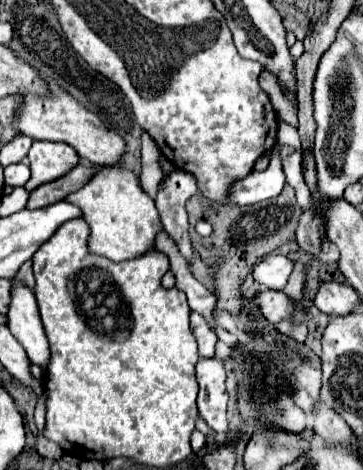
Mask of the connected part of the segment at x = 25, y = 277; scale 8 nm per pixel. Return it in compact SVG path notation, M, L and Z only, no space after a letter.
M26 262L26 264L22 266L22 272L18 272L16 280L18 280L18 282L22 282L22 284L26 284L26 286L28 286L30 290L34 288L34 276L32 276L32 262Z

